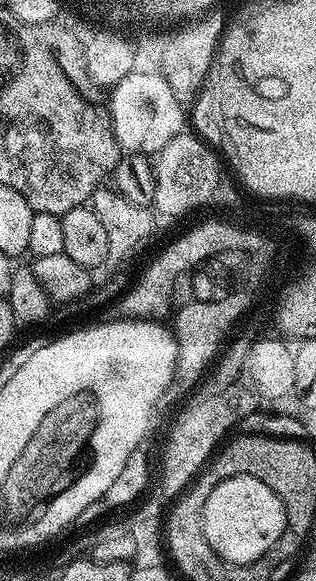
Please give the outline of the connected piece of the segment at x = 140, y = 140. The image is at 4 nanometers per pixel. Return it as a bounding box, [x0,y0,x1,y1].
[111,70,186,154]

